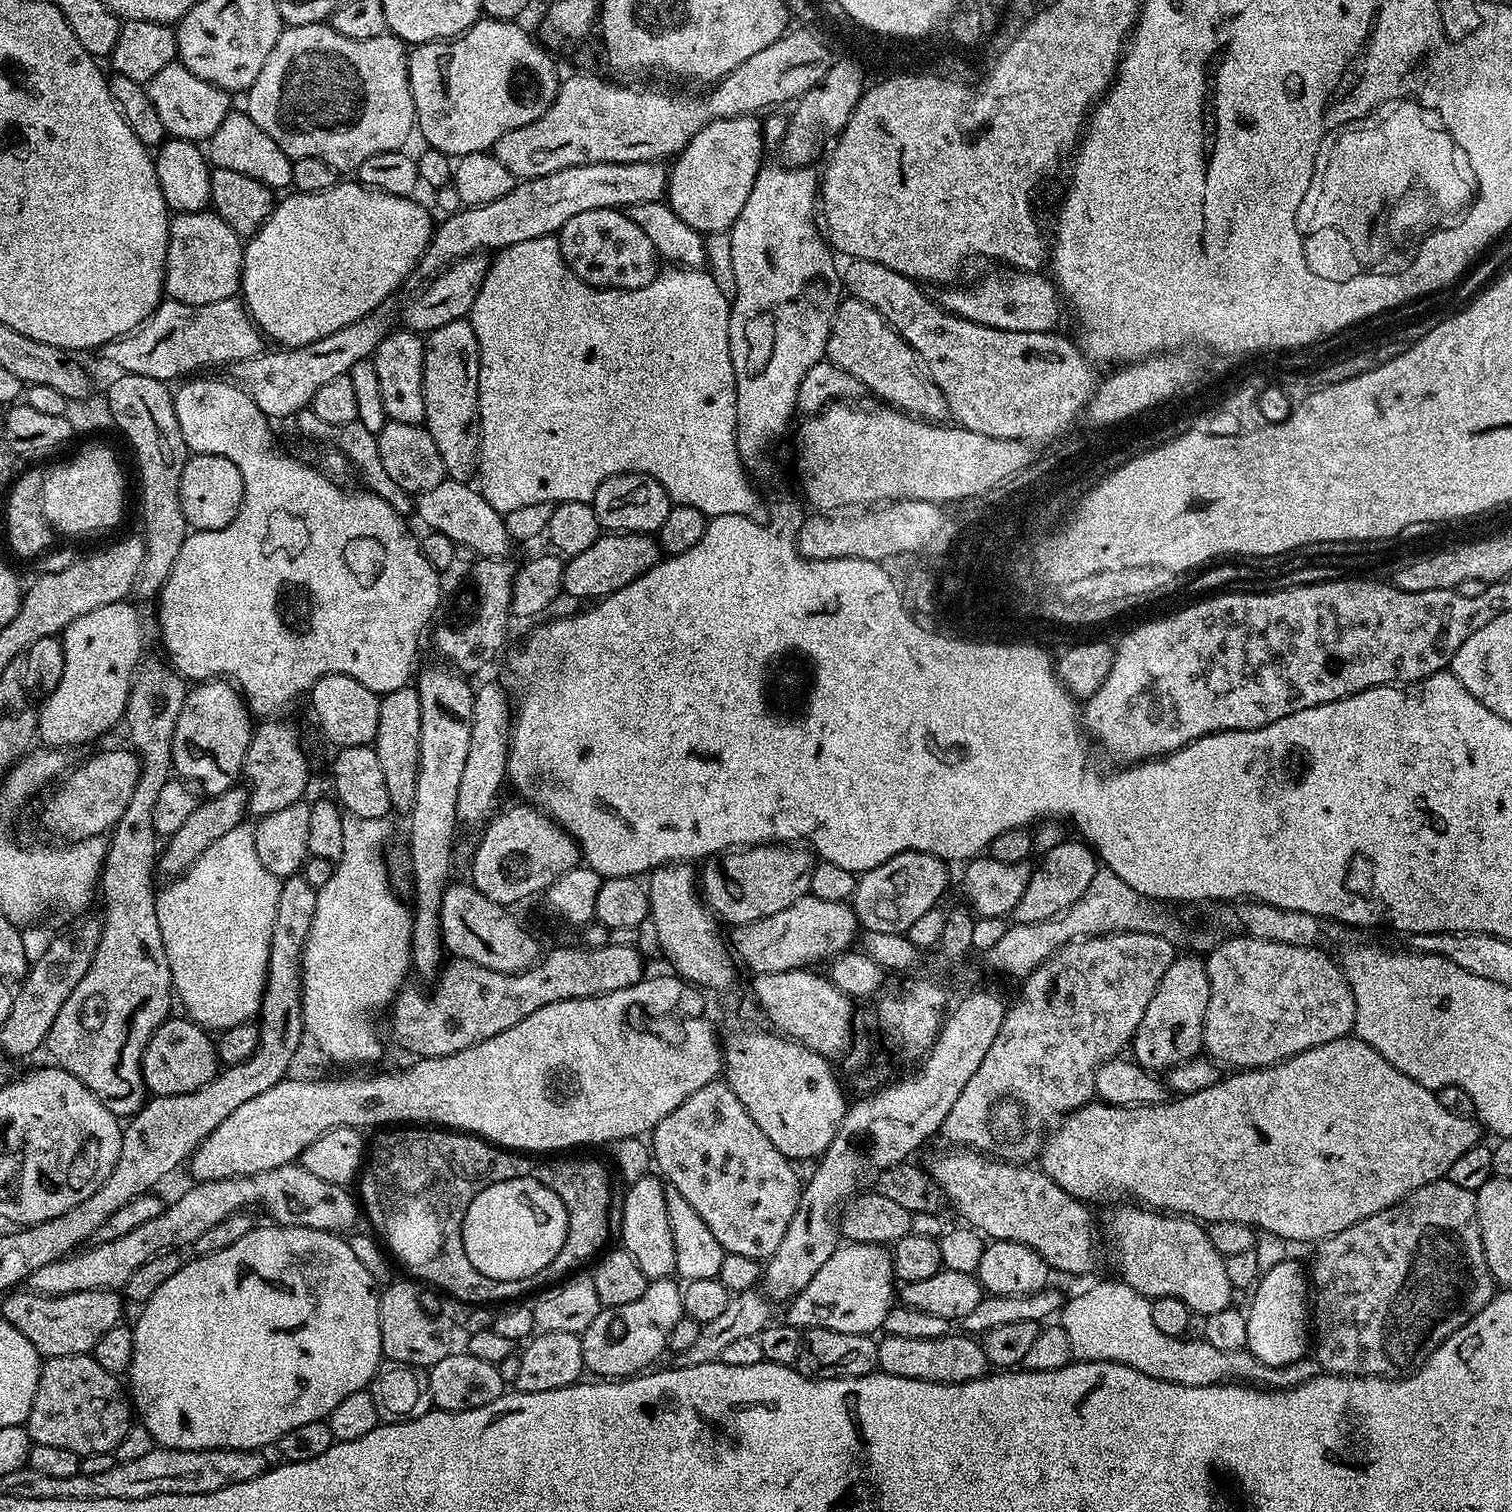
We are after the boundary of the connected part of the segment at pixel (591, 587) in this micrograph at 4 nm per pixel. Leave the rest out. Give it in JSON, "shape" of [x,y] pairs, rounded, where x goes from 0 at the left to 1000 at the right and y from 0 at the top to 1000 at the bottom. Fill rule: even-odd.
{"shape":[[[398,353],[385,366],[375,368],[372,380],[372,394],[394,397],[408,392],[412,386],[421,384],[437,370],[436,359],[429,353]]]}

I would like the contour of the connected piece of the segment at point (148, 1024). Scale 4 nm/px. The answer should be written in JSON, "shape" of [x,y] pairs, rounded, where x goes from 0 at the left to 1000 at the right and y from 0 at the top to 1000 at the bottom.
{"shape":[[[77,614],[77,619],[69,619],[67,617],[62,636],[52,652],[49,652],[46,660],[41,663],[41,668],[38,668],[30,688],[30,694],[37,700],[35,702],[52,713],[60,722],[68,726],[71,733],[78,739],[87,739],[94,732],[97,720],[95,713],[92,706],[89,705],[89,702],[91,694],[98,690],[103,680],[108,675],[112,674],[111,666],[114,661],[115,664],[115,656],[112,653],[110,640],[106,636],[105,638],[94,625],[94,619],[79,619],[79,614]]]}

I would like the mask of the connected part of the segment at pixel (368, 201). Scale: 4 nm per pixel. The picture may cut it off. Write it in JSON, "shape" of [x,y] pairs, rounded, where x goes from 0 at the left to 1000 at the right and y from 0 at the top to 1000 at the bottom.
{"shape":[[[224,120],[218,126],[212,127],[197,127],[194,126],[193,130],[190,130],[188,133],[183,134],[180,140],[175,144],[174,148],[163,157],[161,161],[161,177],[159,179],[159,193],[160,194],[160,200],[170,218],[175,223],[177,222],[180,225],[183,225],[183,228],[188,231],[198,230],[200,228],[204,228],[208,225],[216,224],[216,221],[221,221],[221,218],[226,218],[231,216],[231,213],[237,213],[243,206],[246,206],[253,200],[257,198],[257,196],[269,183],[271,183],[274,178],[281,165],[283,164],[284,159],[286,159],[287,147],[283,144],[283,140],[278,135],[274,135],[274,132],[269,130],[258,130],[255,127],[251,127],[249,124],[241,124],[237,120],[228,122]]]}

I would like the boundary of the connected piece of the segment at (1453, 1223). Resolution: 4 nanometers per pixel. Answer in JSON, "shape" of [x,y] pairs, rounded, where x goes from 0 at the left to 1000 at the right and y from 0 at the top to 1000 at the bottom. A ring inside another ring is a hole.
{"shape":[[[956,779],[935,787],[929,794],[911,803],[906,803],[906,806],[901,806],[901,808],[896,808],[896,811],[872,821],[871,825],[873,826],[868,833],[868,839],[866,836],[866,873],[869,876],[870,899],[876,904],[874,905],[876,908],[882,910],[913,910],[915,913],[925,913],[932,909],[935,906],[940,905],[946,896],[948,896],[950,891],[956,888],[959,882],[962,882],[962,880],[970,877],[975,869],[981,866],[988,856],[988,847],[983,837],[980,816],[976,805],[976,790],[967,787],[967,784],[962,784],[962,782]]]}

